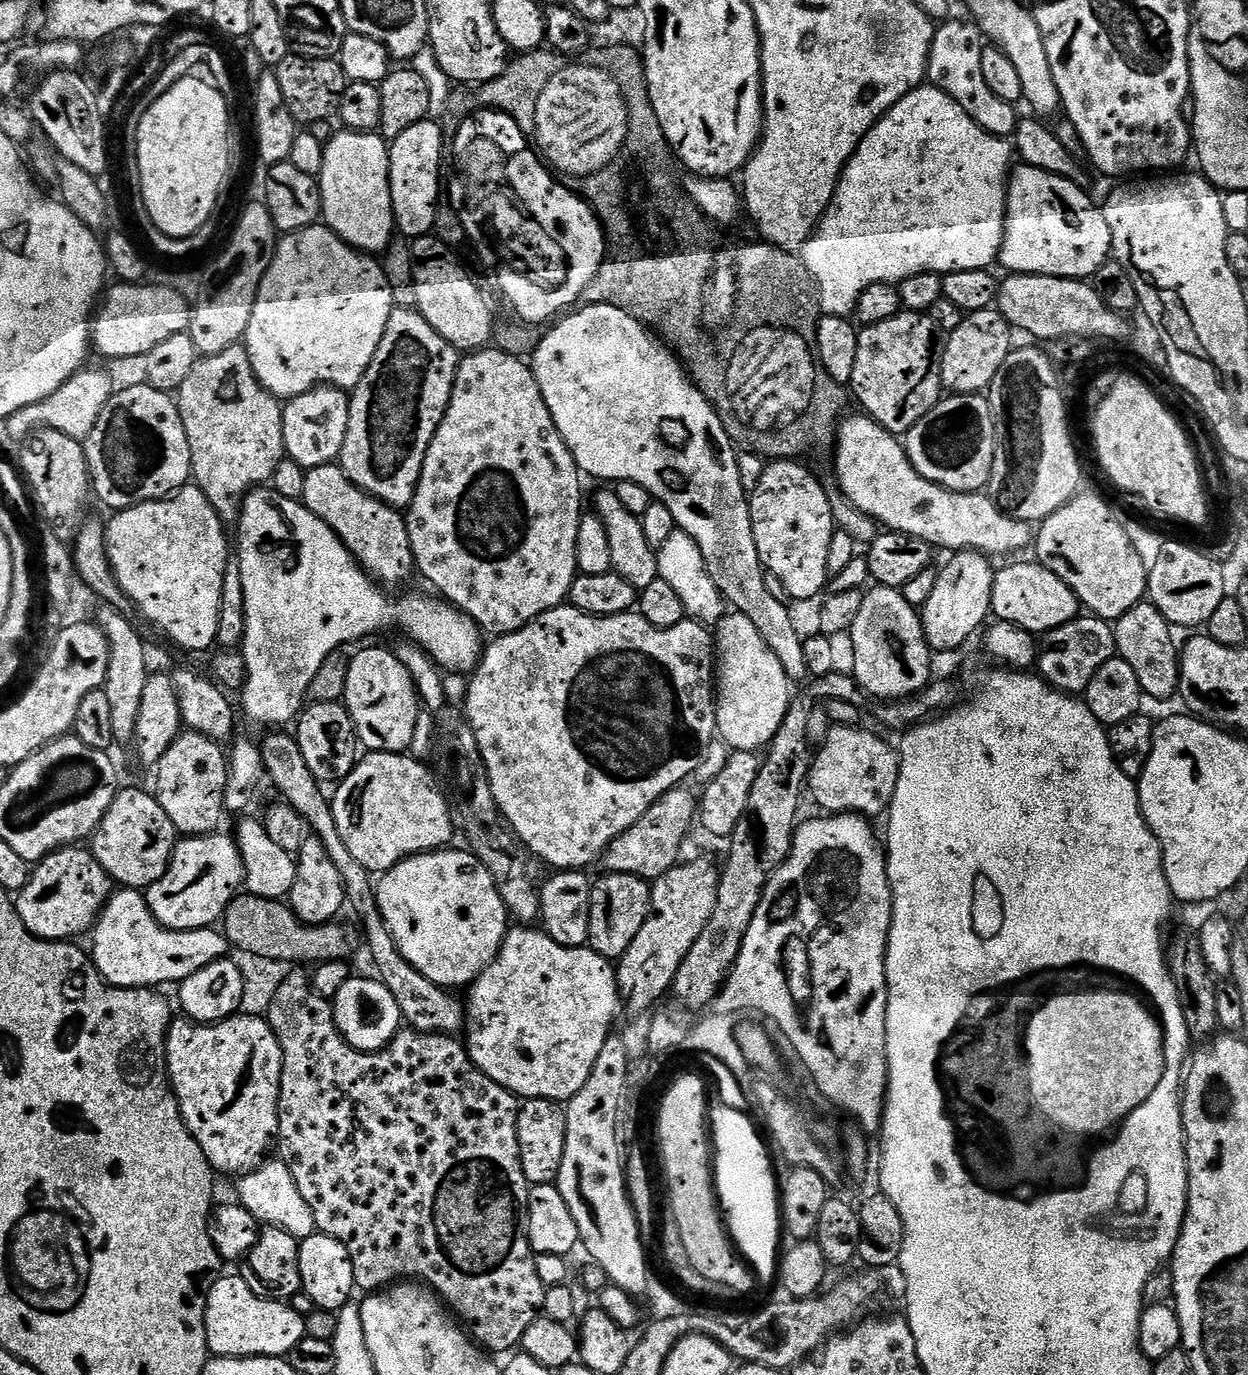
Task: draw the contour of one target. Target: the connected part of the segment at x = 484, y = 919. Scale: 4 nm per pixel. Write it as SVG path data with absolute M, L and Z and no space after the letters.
M452 851L407 856L383 873L374 887L378 910L402 958L438 987L464 990L500 953L510 917L490 870L471 851Z

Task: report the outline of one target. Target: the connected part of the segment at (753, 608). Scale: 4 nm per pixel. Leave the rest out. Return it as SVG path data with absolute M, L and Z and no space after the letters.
M590 304L581 307L581 309L581 312L573 311L568 314L573 314L573 316L565 315L559 321L561 324L553 332L549 331L545 335L544 339L540 341L538 350L532 353L530 357L530 367L532 373L536 376L538 386L542 390L542 398L554 418L554 426L558 426L558 434L562 434L562 438L566 442L577 468L580 469L585 477L597 476L600 480L612 480L611 482L622 480L638 482L638 486L642 486L651 494L655 503L664 504L666 510L670 510L670 514L674 514L674 522L677 529L690 534L690 538L696 542L698 550L702 550L702 558L706 562L706 570L710 574L710 578L714 578L714 586L718 586L718 590L724 595L725 601L735 611L746 614L746 618L750 618L750 622L754 622L754 627L758 630L758 634L762 634L766 646L770 646L770 650L774 650L774 655L778 657L778 662L782 662L782 670L786 670L789 673L795 668L803 670L806 666L805 637L803 635L800 636L799 630L796 629L796 624L792 621L791 614L788 613L787 607L789 605L783 600L774 598L774 594L770 594L770 590L766 590L768 576L764 571L764 563L758 558L758 546L754 546L750 496L746 491L746 480L742 475L741 461L740 464L736 461L738 448L728 437L728 431L722 426L720 416L712 409L711 402L692 383L679 359L649 329L638 323L634 318L630 318L630 314L626 314L609 304Z

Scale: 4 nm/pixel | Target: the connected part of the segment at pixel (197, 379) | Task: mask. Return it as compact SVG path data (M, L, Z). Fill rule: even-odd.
M237 346L197 359L180 387L178 407L190 442L195 487L206 494L225 525L235 525L245 496L253 488L267 485L278 462L285 459L281 401L257 382L248 349Z

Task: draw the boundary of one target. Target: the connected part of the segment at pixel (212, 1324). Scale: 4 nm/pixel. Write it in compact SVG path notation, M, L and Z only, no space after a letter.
M243 1275L223 1276L208 1289L204 1325L209 1353L216 1358L287 1357L289 1350L298 1346L298 1342L306 1335L303 1318L287 1303L258 1298L258 1294L254 1294L254 1290L250 1290L244 1281Z

